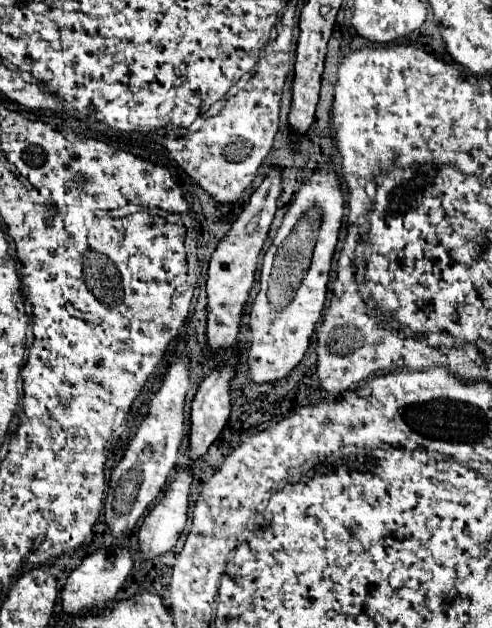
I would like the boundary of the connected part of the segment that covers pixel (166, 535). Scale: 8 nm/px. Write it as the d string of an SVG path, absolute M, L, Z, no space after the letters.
M177 473L173 483L169 485L165 497L151 509L151 513L143 519L143 525L137 533L137 543L139 543L139 551L145 559L155 559L165 555L167 551L171 551L177 543L177 537L181 535L181 531L185 529L185 521L187 521L187 505L189 505L189 485L191 485L193 477L191 473Z

